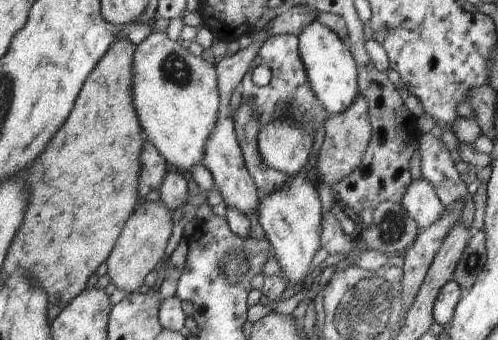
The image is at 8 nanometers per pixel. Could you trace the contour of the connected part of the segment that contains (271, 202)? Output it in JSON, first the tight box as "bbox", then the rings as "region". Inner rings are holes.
{"bbox":[257,173,323,283],"region":[[[298,173],[285,185],[260,197],[257,214],[265,237],[271,243],[273,256],[286,273],[288,283],[300,282],[320,249],[323,216],[316,188],[304,173]]]}

